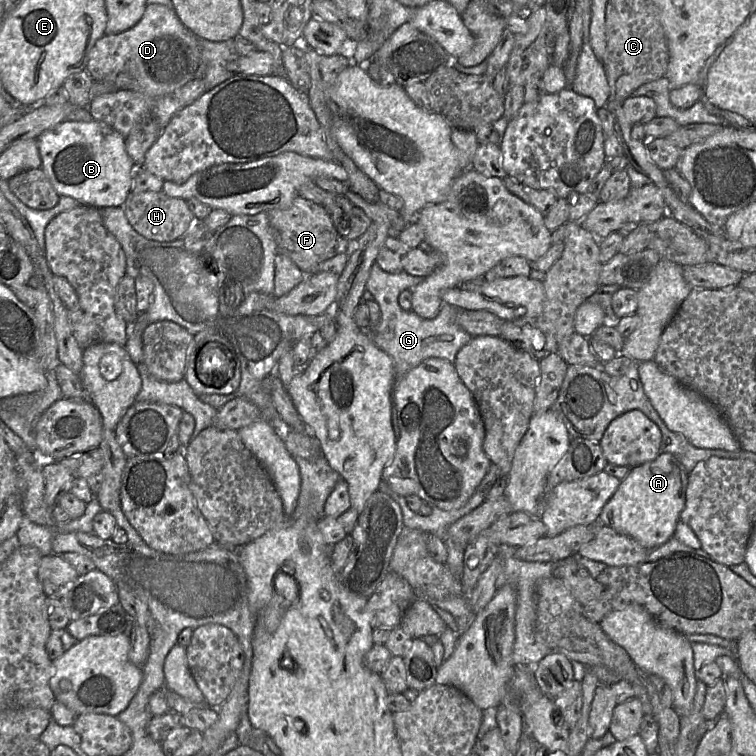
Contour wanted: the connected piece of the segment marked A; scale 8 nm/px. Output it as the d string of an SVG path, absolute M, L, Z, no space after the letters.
M660 452L654 460L631 468L604 505L598 522L634 538L646 549L659 547L674 535L685 507L687 483L688 474L675 456Z

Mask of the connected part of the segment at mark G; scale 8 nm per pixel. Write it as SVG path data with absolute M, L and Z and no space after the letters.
M377 262L370 269L366 289L378 303L381 316L376 326L363 330L378 348L393 359L396 381L427 358L446 359L454 364L458 351L473 337L457 325L455 321L457 308L448 303L442 304L439 314L433 319L421 318L413 311L405 311L400 307L398 302L400 293L406 289L412 290L424 279L405 271L388 273L382 270Z

